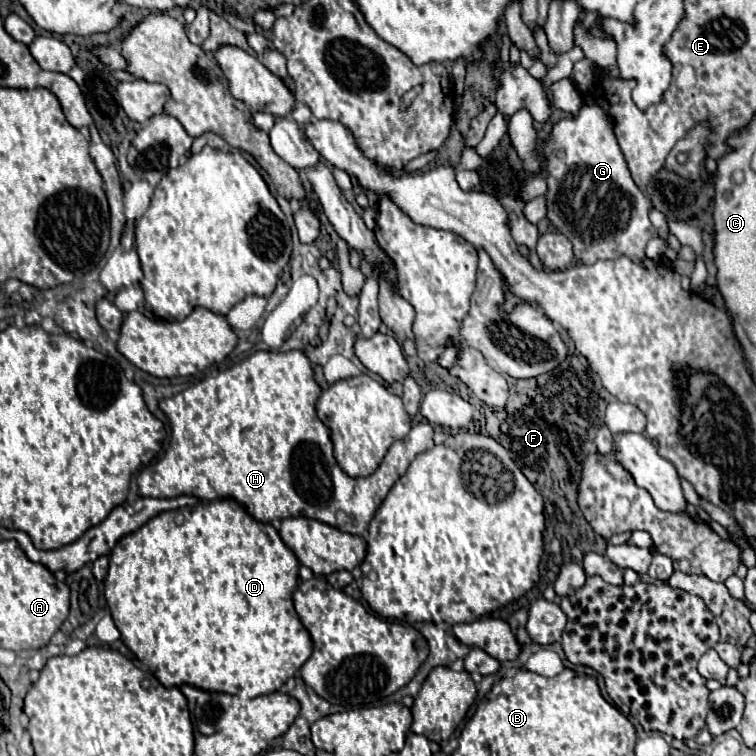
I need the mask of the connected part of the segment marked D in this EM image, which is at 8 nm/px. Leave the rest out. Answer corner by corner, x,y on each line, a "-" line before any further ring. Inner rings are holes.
222,497
222,499
198,503
194,507
184,507
184,509
180,509
180,513
184,515
182,523
176,523
176,513
178,511
164,511
164,513
152,517
138,531
124,535
110,551
110,569
104,579
104,595
106,595
108,609
114,617
114,623
118,627
118,631
122,633
122,641
160,679
160,683
164,687
180,687
180,685
188,683
188,685
194,685
204,691
224,691
230,695
238,695
242,689
246,689
246,699
278,691
290,677
294,677
294,673
304,665
304,661
312,653
310,633
298,619
294,603
292,603
292,595
298,587
300,561
284,545
278,531
270,523
256,521
236,499

